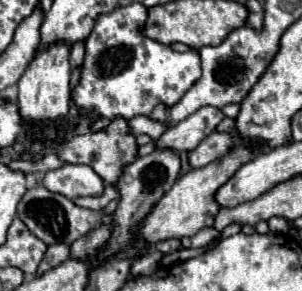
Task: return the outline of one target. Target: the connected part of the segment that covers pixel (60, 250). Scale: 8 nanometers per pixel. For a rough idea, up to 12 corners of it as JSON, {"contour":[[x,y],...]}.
{"contour":[[48,245],[46,255],[36,271],[48,271],[70,257],[70,245]]}

